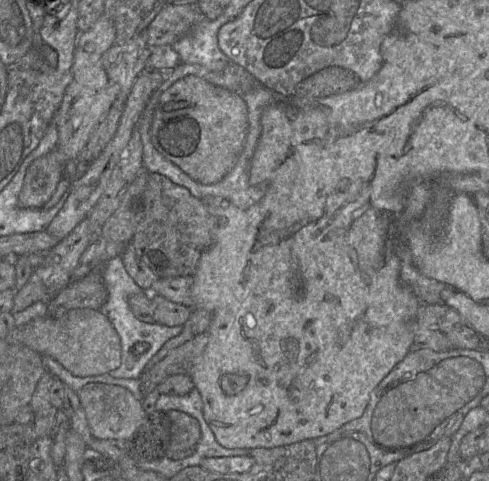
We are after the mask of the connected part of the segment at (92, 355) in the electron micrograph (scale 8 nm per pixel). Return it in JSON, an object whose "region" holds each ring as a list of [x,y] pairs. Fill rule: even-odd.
{"region":[[[73,309],[58,318],[36,318],[14,327],[6,337],[9,344],[22,344],[57,360],[73,376],[89,377],[109,373],[121,364],[121,340],[108,317],[99,310]]]}

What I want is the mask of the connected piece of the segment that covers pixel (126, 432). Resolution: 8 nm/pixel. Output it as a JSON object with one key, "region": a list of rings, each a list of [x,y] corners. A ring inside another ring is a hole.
{"region":[[[89,383],[77,392],[80,404],[86,414],[92,438],[129,440],[146,421],[147,414],[142,401],[135,398],[131,391],[103,383]]]}

